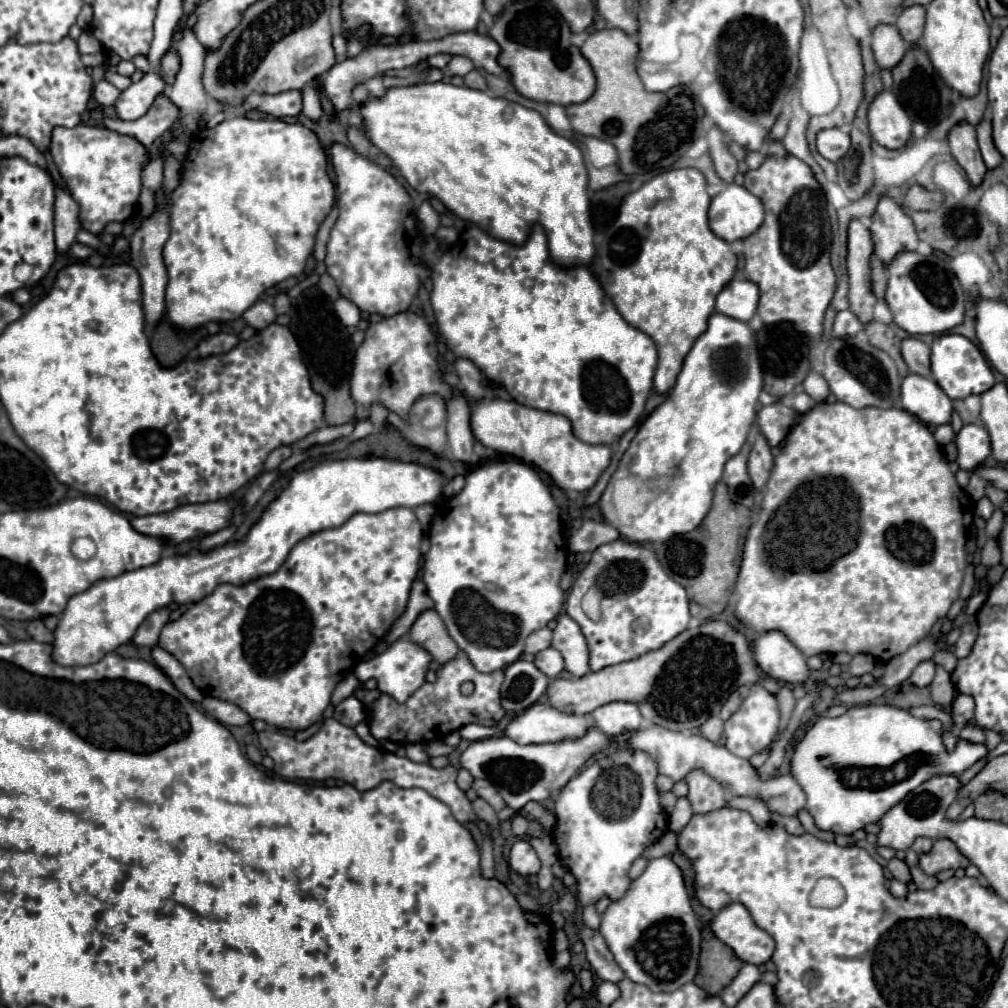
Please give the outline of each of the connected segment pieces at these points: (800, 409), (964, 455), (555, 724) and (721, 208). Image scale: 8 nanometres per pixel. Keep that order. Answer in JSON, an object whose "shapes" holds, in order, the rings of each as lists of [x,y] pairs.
{"shapes":[[[[798,392],[796,396],[794,396],[794,404],[792,404],[792,408],[798,412],[798,414],[804,414],[804,412],[808,412],[810,408],[814,408],[816,406],[816,402],[806,394],[806,392]]],[[[964,424],[956,436],[958,446],[958,466],[962,470],[972,470],[990,456],[990,436],[984,426]]],[[[536,702],[524,714],[510,720],[506,736],[518,744],[554,744],[560,740],[580,740],[594,728],[590,716],[564,714],[550,704]]],[[[726,184],[726,188],[712,198],[708,220],[712,232],[726,240],[740,240],[756,232],[764,220],[764,208],[756,196],[744,186]]]]}

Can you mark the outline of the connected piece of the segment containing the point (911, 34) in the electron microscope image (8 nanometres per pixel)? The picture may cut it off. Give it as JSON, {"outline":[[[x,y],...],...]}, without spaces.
{"outline":[[[920,4],[908,6],[902,10],[902,14],[896,18],[896,28],[900,30],[902,38],[908,44],[918,42],[918,38],[922,36],[924,30],[924,20],[926,20],[926,10]]]}

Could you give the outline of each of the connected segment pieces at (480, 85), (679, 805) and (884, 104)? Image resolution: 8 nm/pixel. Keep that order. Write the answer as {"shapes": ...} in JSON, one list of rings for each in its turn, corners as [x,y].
{"shapes":[[[[472,70],[468,76],[464,76],[464,84],[476,90],[486,90],[486,80],[478,70]]],[[[680,798],[674,806],[674,812],[670,812],[668,816],[668,828],[670,830],[682,830],[688,820],[692,818],[692,806],[690,806],[690,800],[688,798]]],[[[890,90],[878,92],[870,102],[868,124],[872,138],[890,150],[902,148],[912,132],[912,120]]]]}

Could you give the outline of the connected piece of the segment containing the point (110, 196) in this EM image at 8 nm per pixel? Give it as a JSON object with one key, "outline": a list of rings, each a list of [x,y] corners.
{"outline":[[[54,128],[50,154],[68,184],[70,196],[80,204],[84,230],[100,234],[108,222],[124,222],[134,214],[142,188],[140,170],[146,164],[146,148],[140,142],[106,128]]]}

